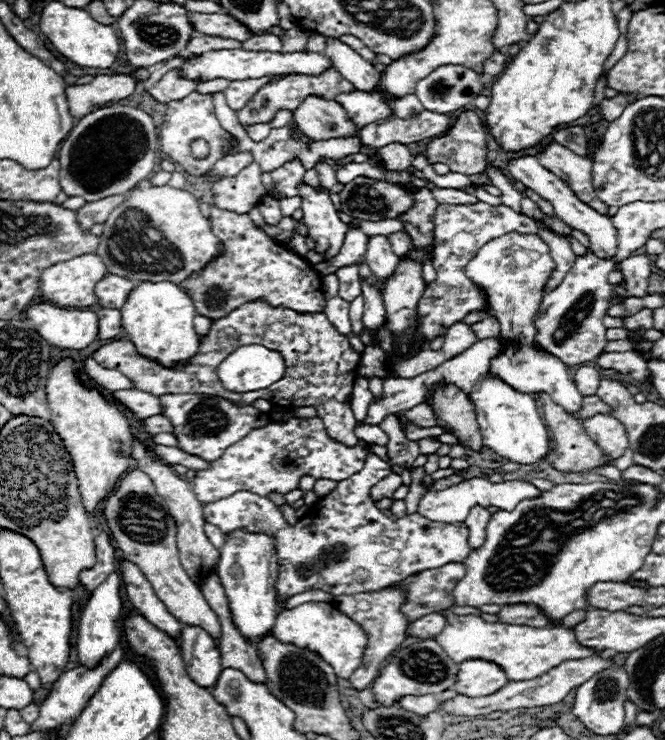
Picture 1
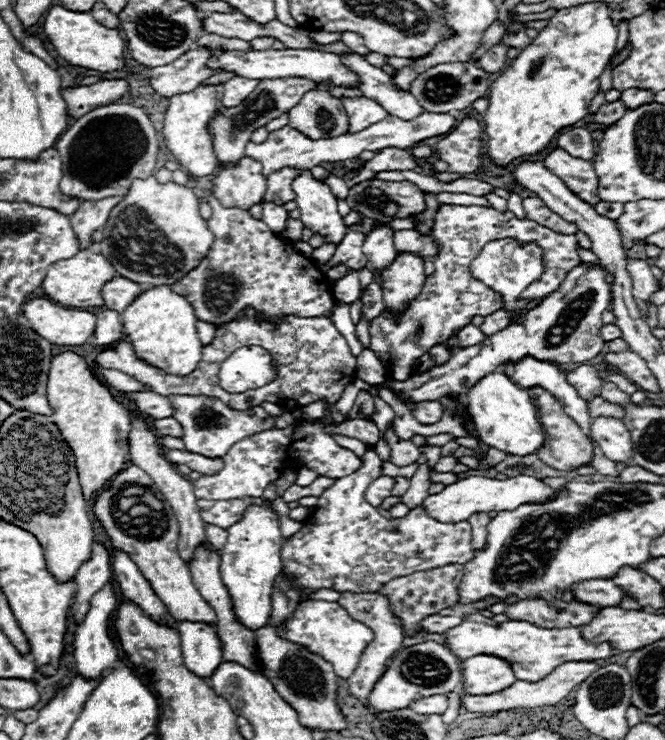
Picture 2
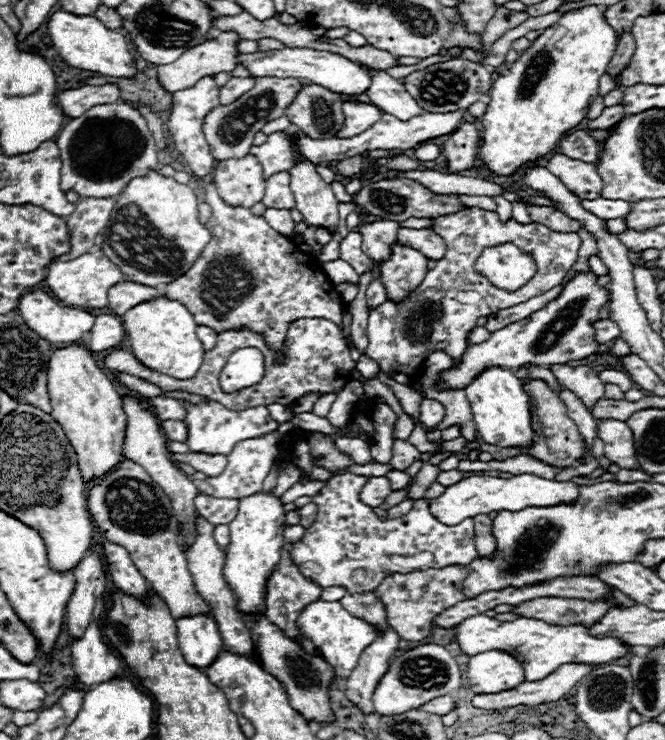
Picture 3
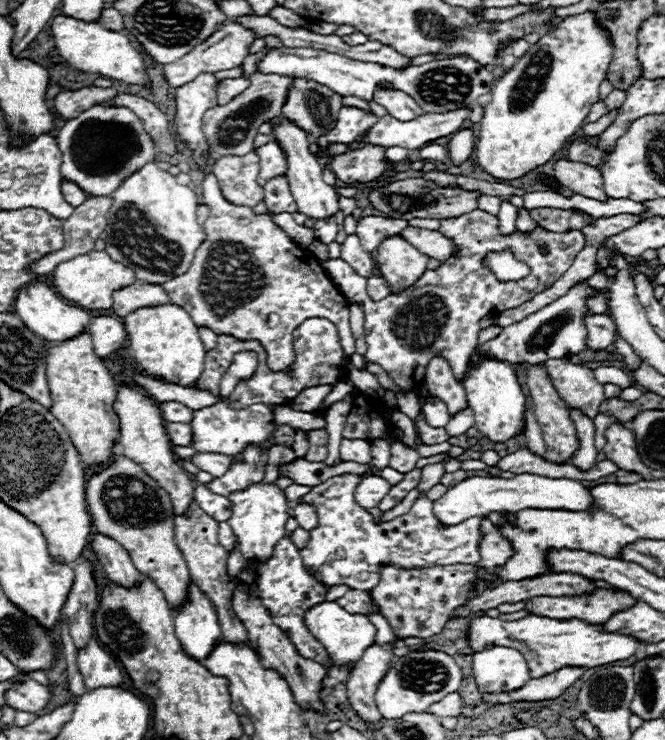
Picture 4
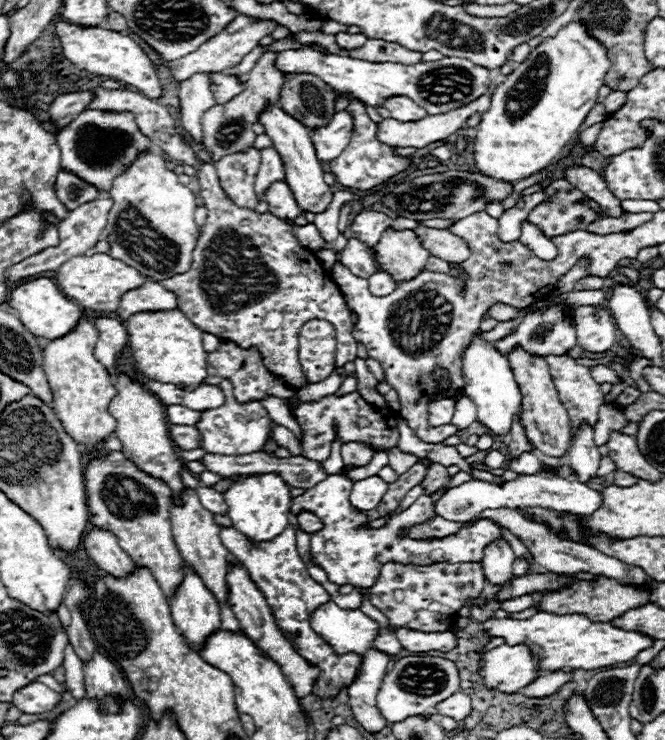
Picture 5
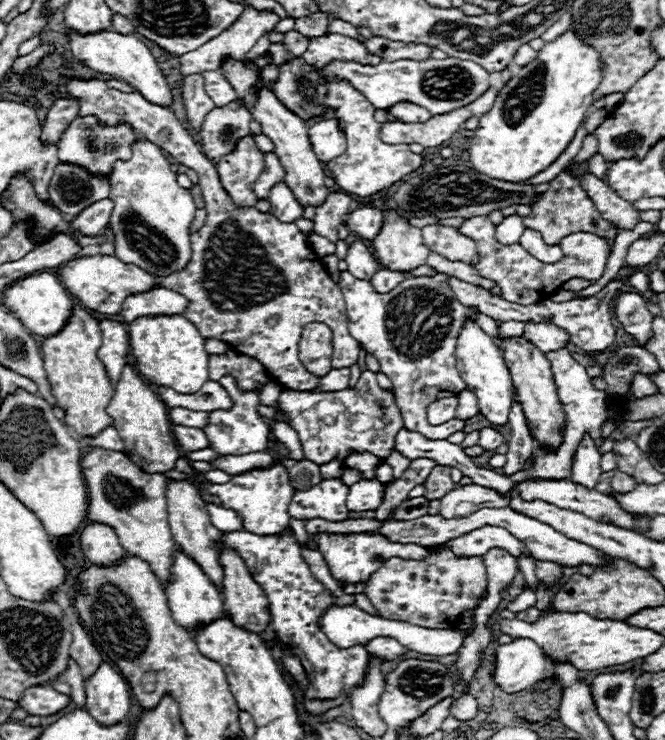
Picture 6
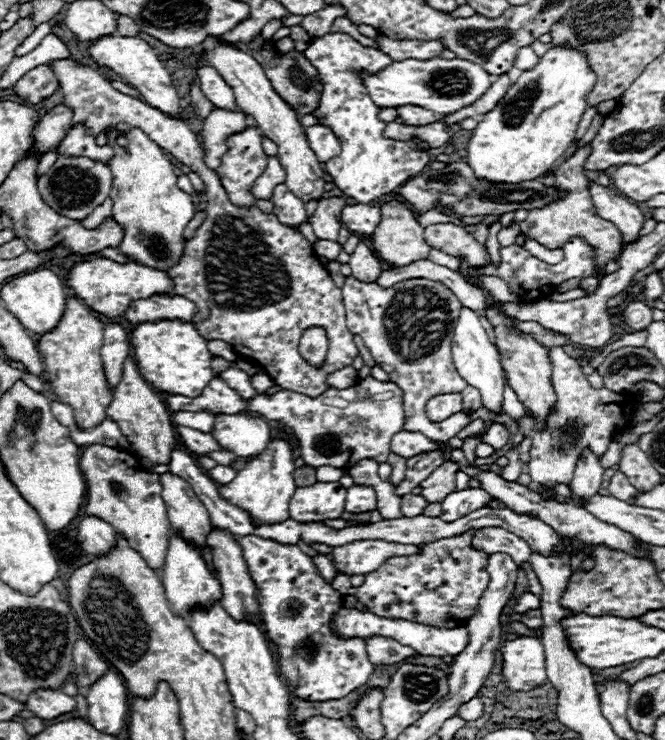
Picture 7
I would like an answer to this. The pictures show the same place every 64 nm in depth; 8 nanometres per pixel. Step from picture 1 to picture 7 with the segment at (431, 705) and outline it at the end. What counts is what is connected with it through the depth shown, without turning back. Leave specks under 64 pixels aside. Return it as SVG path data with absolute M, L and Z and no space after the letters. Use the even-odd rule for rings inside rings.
M472 698L472 700L468 700L468 704L462 704L460 712L456 712L456 714L468 722L468 720L480 718L482 710L484 710L484 704L478 698Z

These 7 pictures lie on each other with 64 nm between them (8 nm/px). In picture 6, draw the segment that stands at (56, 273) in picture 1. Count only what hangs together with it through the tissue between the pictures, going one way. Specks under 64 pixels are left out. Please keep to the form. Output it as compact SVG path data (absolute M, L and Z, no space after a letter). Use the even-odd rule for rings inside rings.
M88 256L88 258L74 258L60 268L60 282L64 288L78 300L80 306L98 310L102 314L118 314L122 310L122 302L134 292L146 292L148 288L156 286L154 276L146 270L124 264L114 256Z

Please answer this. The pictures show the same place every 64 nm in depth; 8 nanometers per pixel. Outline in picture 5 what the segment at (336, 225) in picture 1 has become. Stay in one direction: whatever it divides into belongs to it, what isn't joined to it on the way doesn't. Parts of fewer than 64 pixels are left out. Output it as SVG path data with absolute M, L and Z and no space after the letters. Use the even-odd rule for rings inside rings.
M272 108L272 110L264 112L260 116L260 124L266 128L266 134L272 138L274 148L280 152L280 158L284 160L284 168L286 168L286 178L284 180L292 188L292 194L296 196L296 202L300 204L300 210L302 212L314 212L314 214L324 212L328 208L328 204L332 202L334 192L322 180L324 170L322 170L322 164L318 160L316 152L314 152L310 130L306 126L302 126L298 120L294 120L292 116L288 116L280 108Z

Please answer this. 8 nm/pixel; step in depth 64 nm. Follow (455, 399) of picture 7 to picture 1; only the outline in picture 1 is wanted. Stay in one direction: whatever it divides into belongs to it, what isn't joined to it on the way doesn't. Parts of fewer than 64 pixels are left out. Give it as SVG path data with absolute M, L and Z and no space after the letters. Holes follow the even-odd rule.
M418 404L416 408L406 410L404 416L406 416L412 424L416 424L416 426L420 426L420 428L436 426L436 416L434 416L434 412L432 412L432 406L428 406L428 404Z

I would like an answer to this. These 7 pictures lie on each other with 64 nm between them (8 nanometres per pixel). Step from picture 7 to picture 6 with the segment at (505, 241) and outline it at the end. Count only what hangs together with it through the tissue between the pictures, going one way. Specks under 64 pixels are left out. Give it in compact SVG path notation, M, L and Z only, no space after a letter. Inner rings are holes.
M514 212L512 216L504 218L504 220L498 224L498 228L496 228L496 238L498 238L500 242L512 244L512 242L516 242L516 240L522 236L522 232L524 232L524 218L518 216L518 212ZM502 232L506 234L506 240L500 240L500 238L502 238L502 236L500 236Z

